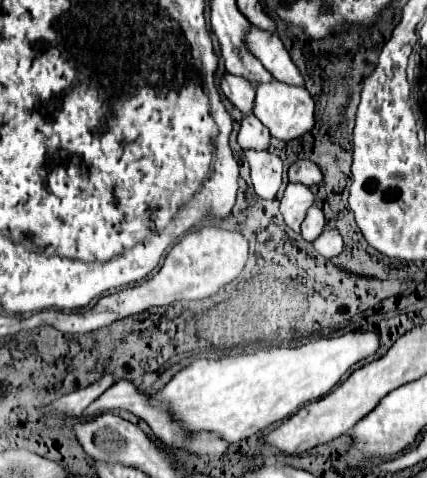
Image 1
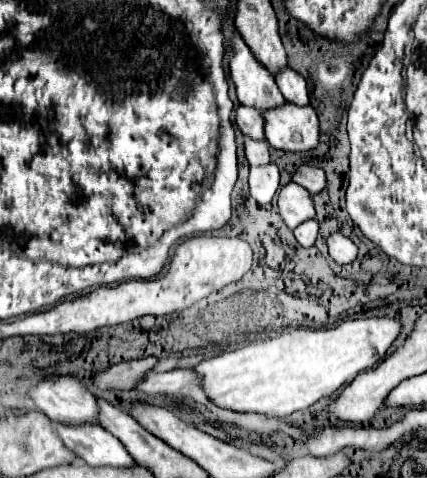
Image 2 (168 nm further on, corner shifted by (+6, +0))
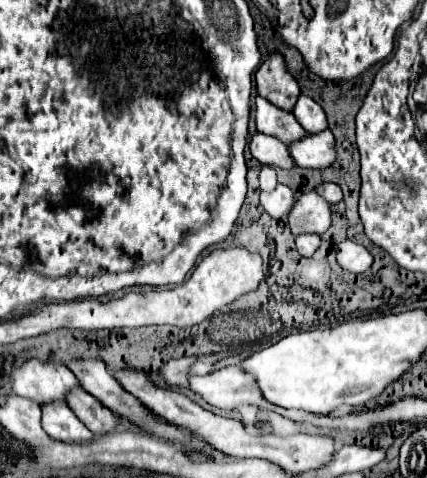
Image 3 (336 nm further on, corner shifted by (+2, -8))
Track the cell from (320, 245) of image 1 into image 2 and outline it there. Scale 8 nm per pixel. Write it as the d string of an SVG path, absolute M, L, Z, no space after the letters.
M335 232L329 236L327 240L329 246L329 256L337 262L337 264L351 264L357 258L357 246L353 244L351 238L343 236L341 232Z

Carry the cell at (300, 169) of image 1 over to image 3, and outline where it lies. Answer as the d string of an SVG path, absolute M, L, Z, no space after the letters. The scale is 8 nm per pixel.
M331 182L319 184L319 186L315 188L315 192L317 192L319 196L323 196L323 198L325 198L329 204L337 204L337 202L341 202L341 198L343 198L341 188L339 188L337 184L331 184Z

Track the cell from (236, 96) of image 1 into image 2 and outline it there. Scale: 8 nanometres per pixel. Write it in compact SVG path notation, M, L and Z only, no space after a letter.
M239 106L235 110L235 116L237 116L237 126L239 130L249 136L251 140L265 140L265 120L263 120L263 114L253 110L253 108L247 108L247 106Z

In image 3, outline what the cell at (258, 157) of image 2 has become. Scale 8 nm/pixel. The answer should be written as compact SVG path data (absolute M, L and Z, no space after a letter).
M263 164L261 172L259 172L259 184L261 190L273 190L277 186L277 176L275 176L275 168Z

